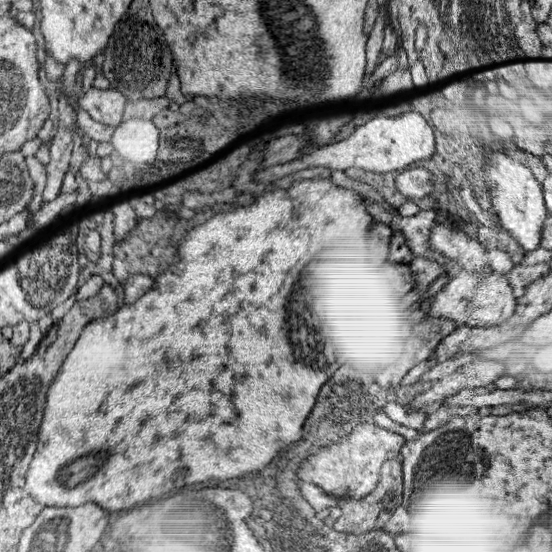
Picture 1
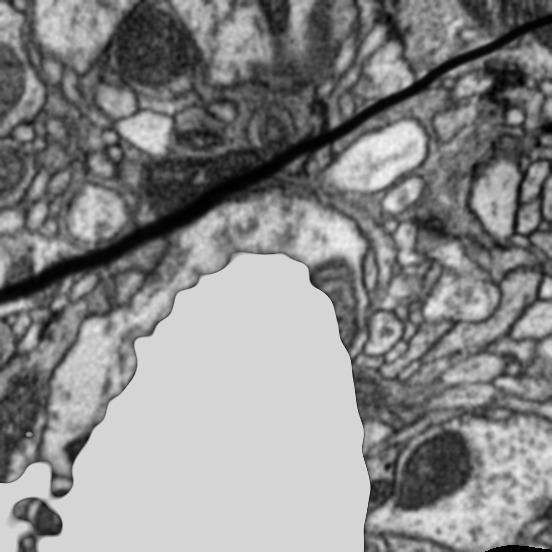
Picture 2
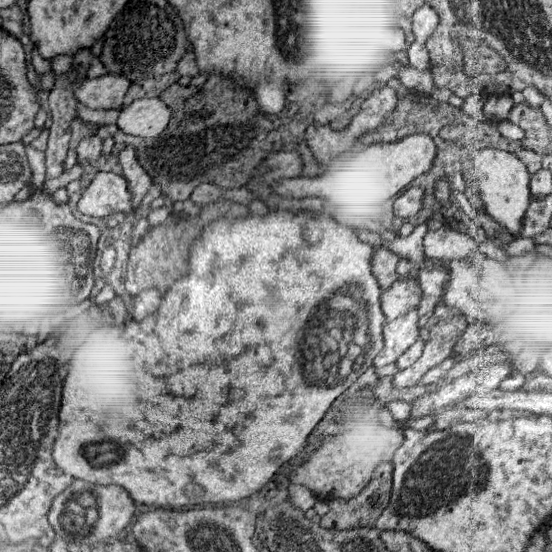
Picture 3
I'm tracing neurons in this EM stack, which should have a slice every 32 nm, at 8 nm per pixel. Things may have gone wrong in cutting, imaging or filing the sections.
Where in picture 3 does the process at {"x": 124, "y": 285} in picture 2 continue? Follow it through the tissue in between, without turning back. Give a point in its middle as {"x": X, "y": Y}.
{"x": 149, "y": 301}

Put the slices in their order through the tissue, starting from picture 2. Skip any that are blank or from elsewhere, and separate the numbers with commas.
2, 1, 3

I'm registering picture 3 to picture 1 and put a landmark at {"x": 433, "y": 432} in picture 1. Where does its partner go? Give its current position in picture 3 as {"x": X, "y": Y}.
{"x": 433, "y": 436}

